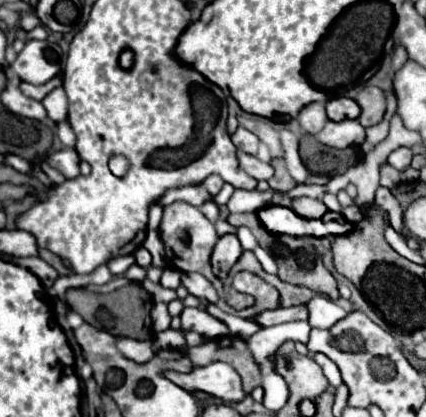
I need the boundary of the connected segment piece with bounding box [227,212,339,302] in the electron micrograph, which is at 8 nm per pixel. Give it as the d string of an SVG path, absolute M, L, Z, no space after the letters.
M255 212L251 214L229 214L227 216L227 222L235 228L239 226L247 226L261 248L267 248L267 252L275 258L277 266L279 266L279 278L283 282L289 282L289 284L297 284L297 286L305 286L305 288L311 288L313 292L319 292L319 294L325 294L329 296L333 302L339 300L339 292L337 292L337 282L335 278L327 272L327 268L323 266L321 262L321 256L315 252L315 248L305 240L305 238L295 238L295 236L279 236L279 234L269 234L267 230L263 230L259 218Z

